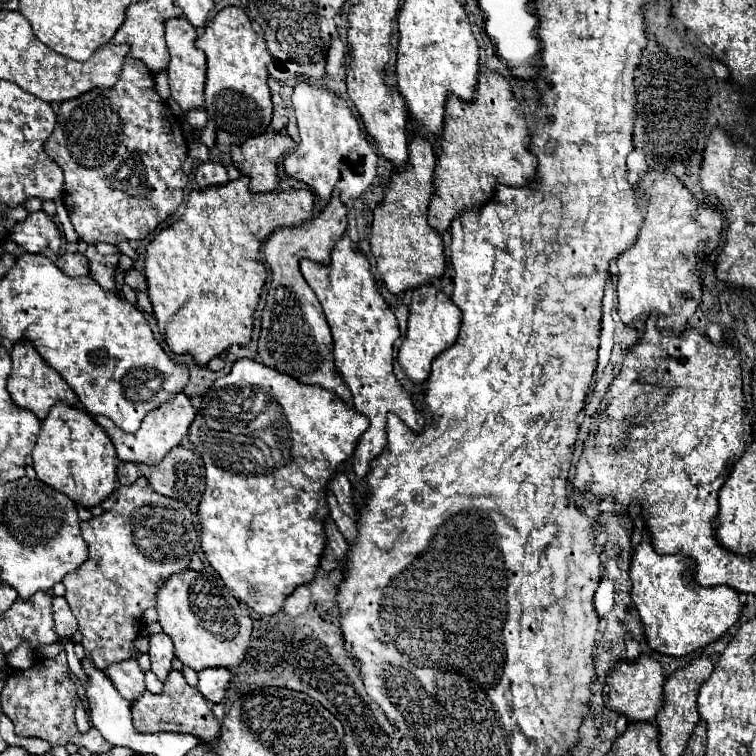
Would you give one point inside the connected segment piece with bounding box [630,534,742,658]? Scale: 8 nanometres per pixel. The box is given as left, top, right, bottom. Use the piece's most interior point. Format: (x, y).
(679, 617)

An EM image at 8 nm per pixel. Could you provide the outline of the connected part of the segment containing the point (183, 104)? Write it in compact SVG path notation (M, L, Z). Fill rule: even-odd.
M186 18L166 20L164 26L166 26L166 44L170 52L170 62L168 62L170 94L184 112L190 108L200 108L204 104L202 94L204 94L204 80L206 80L206 58L204 58L204 52L194 46L196 28L190 26Z

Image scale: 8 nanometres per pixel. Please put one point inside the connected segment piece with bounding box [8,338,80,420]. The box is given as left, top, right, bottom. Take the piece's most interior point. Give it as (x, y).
(33, 384)

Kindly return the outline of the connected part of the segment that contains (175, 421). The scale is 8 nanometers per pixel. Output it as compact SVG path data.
M184 392L176 394L174 400L162 404L158 410L154 410L152 414L146 414L146 418L142 420L142 426L136 434L126 434L124 430L120 430L110 418L106 416L94 416L94 420L106 430L106 434L110 436L112 444L116 446L116 454L122 462L140 462L140 464L150 464L156 466L162 462L162 458L176 446L180 446L182 438L188 432L188 426L192 424L196 416L196 408L192 406L192 402L188 400L188 396Z

